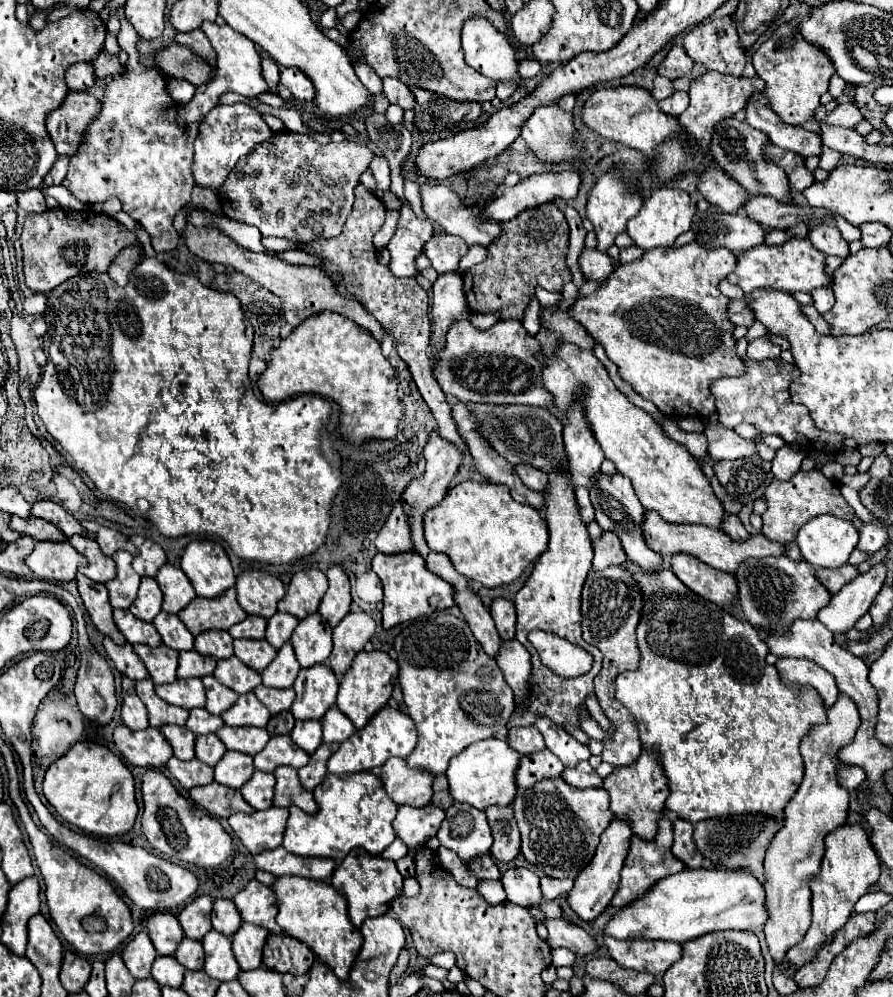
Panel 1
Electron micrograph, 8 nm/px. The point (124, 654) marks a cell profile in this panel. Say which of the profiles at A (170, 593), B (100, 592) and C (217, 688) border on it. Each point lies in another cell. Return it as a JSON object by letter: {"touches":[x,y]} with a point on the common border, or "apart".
{"A":"apart","B":{"touches":[114,641]},"C":"apart"}

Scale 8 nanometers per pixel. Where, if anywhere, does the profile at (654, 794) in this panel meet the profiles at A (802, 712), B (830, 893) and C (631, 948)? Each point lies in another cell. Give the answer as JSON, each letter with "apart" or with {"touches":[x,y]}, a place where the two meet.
{"A":{"touches":[663,774]},"B":"apart","C":"apart"}

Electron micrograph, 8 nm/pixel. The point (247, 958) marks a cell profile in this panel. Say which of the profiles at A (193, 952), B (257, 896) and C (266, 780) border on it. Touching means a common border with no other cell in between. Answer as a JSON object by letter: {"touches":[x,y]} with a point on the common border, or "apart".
{"A":"apart","B":{"touches":[257,924]},"C":"apart"}

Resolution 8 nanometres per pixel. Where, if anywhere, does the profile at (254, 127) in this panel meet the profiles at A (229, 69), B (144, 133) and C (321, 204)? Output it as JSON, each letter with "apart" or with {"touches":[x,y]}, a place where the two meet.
{"A":{"touches":[208,112]},"B":{"touches":[193,154]},"C":{"touches":[241,157]}}

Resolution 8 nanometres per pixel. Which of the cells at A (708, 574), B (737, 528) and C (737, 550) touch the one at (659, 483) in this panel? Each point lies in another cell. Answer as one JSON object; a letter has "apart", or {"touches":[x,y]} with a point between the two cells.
{"A":"apart","B":{"touches":[723,521]},"C":{"touches":[680,523]}}

